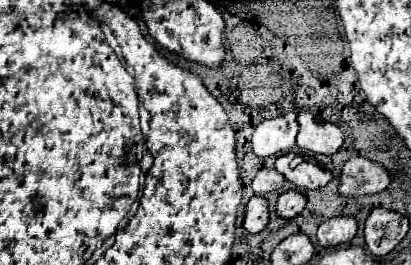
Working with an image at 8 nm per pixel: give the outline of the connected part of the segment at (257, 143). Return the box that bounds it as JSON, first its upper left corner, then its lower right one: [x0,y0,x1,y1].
[252,111,298,157]

